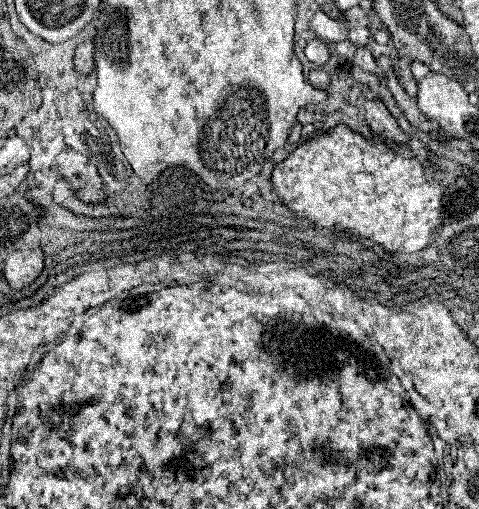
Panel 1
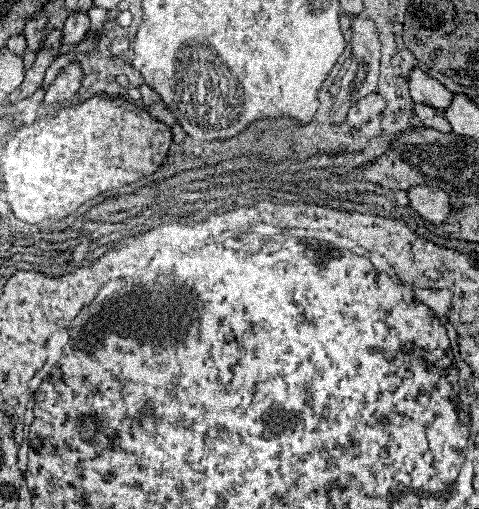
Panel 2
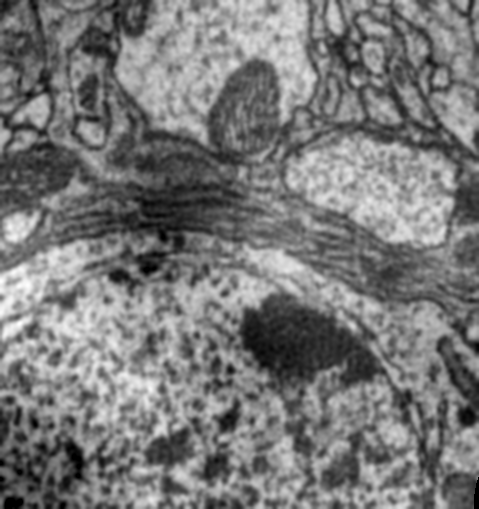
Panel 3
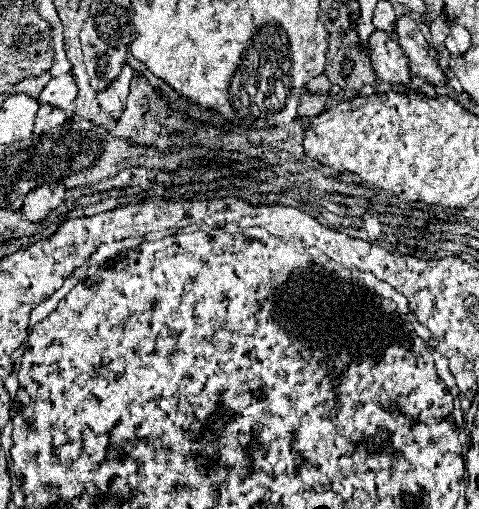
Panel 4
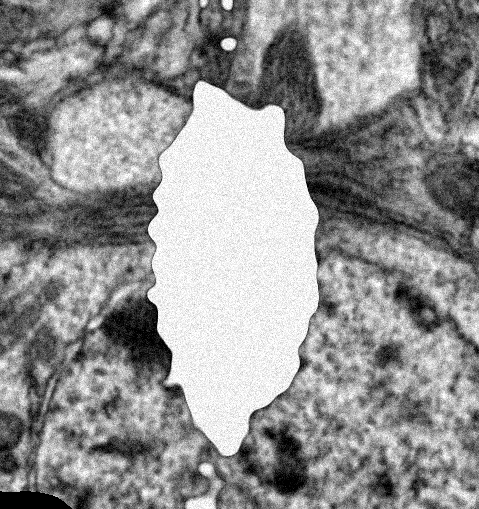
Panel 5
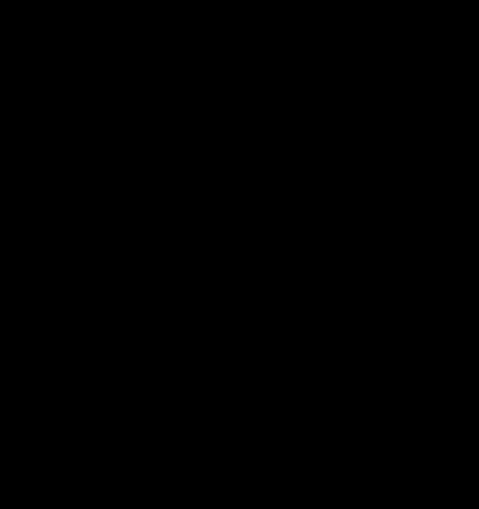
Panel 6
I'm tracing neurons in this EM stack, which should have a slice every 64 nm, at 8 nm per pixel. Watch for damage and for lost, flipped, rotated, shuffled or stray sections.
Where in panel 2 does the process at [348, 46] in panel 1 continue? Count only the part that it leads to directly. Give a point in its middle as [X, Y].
[98, 17]

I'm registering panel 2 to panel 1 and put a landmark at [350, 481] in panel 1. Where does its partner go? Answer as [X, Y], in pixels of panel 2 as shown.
[117, 448]

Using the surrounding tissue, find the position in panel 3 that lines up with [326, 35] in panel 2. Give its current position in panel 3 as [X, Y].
[127, 65]

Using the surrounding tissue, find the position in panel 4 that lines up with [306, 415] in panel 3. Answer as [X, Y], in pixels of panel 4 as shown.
[341, 384]

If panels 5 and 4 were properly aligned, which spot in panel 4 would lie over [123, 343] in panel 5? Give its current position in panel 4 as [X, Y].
[390, 344]

